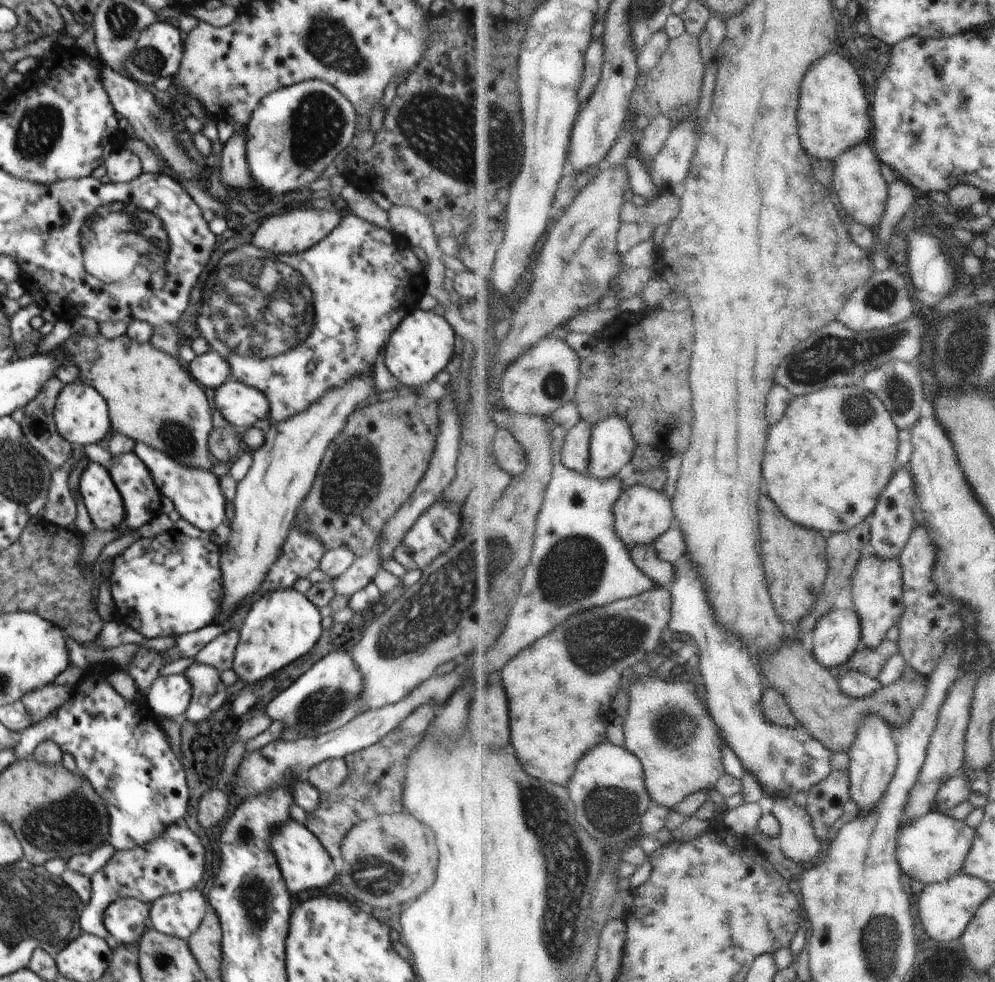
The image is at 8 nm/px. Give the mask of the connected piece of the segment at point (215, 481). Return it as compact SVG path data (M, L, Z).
M136 443L133 451L150 470L158 490L172 499L181 518L188 520L190 524L202 530L205 535L215 532L216 528L225 522L227 502L220 489L219 478L214 473L204 470L204 468L190 468L186 464L180 464L166 452L160 452L144 443Z

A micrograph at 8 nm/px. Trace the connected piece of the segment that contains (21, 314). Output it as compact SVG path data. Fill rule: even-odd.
M33 302L27 307L22 307L14 316L9 316L11 342L16 348L16 353L11 360L28 358L28 356L39 353L40 342L45 336L30 326L30 320L32 317L40 315L41 312L42 309Z

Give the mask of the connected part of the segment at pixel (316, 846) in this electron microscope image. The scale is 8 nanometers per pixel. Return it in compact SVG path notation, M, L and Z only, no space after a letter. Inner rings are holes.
M290 818L286 824L282 824L274 832L270 838L270 848L278 860L284 882L295 901L298 900L300 892L322 890L324 886L334 882L334 878L339 872L339 867L333 862L320 840L304 824L293 818Z

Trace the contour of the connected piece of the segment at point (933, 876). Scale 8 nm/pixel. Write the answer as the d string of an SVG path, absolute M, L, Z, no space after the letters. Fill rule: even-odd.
M938 811L928 812L924 818L900 831L899 861L903 871L924 885L948 882L958 876L974 846L976 830L965 820Z

